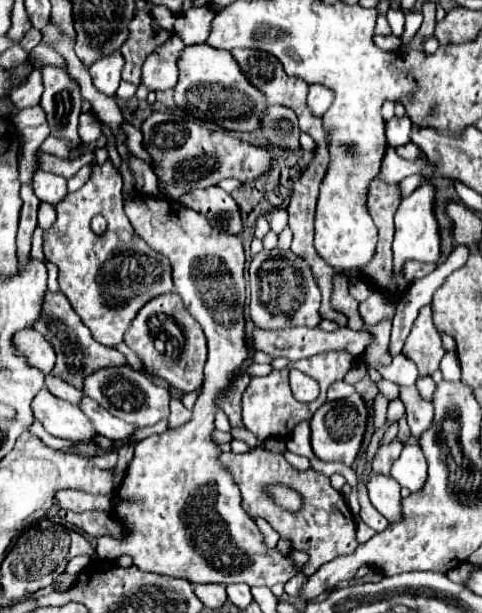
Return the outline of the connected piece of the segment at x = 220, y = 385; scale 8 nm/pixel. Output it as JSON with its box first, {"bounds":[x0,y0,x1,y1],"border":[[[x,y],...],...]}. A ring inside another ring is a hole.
{"bounds":[42,22,302,586],"border":[[[48,22],[42,28],[42,44],[50,44],[66,62],[66,70],[72,74],[72,78],[80,84],[82,98],[92,102],[92,108],[96,110],[98,118],[110,128],[112,136],[116,138],[116,152],[120,154],[120,174],[124,178],[124,210],[134,226],[136,234],[144,238],[156,252],[162,252],[170,264],[172,264],[172,278],[174,278],[174,290],[182,296],[186,310],[200,322],[204,328],[204,334],[208,338],[208,362],[204,368],[204,386],[198,394],[198,400],[192,408],[192,418],[180,428],[168,428],[164,434],[154,434],[150,438],[144,438],[134,448],[134,458],[128,466],[126,478],[116,494],[116,506],[114,516],[126,526],[128,536],[124,540],[116,540],[112,536],[98,538],[96,554],[100,560],[116,560],[122,554],[130,554],[134,558],[134,564],[144,572],[156,572],[156,574],[168,574],[174,578],[184,578],[192,584],[248,584],[248,586],[274,586],[284,584],[290,578],[302,574],[302,566],[296,566],[290,554],[280,554],[278,548],[268,548],[264,544],[262,532],[256,526],[254,518],[244,512],[242,508],[242,496],[236,488],[236,482],[232,480],[232,474],[224,464],[220,462],[220,448],[214,440],[214,414],[220,410],[218,398],[230,388],[230,382],[236,380],[246,366],[252,362],[252,350],[246,344],[246,332],[244,332],[244,246],[242,236],[232,236],[230,232],[220,232],[220,228],[212,228],[208,224],[206,216],[200,216],[194,210],[184,208],[180,202],[158,198],[158,196],[144,196],[136,190],[134,176],[130,172],[130,158],[132,152],[126,146],[126,134],[122,130],[122,124],[126,122],[120,106],[114,102],[114,98],[104,96],[98,92],[92,84],[92,78],[88,76],[88,70],[80,64],[78,56],[74,54],[74,40],[70,36],[64,36],[56,24]]]}

